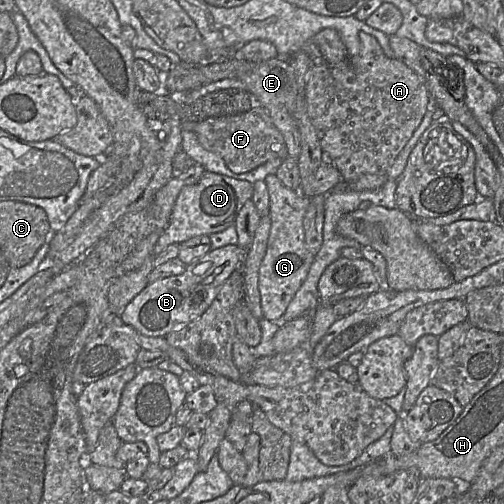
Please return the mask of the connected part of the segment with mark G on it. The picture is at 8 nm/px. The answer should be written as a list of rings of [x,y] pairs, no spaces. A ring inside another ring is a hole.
[[[268,175],[264,182],[270,199],[271,228],[266,253],[259,268],[258,287],[263,318],[273,322],[283,317],[305,281],[315,256],[306,247],[303,227],[310,198],[285,187],[275,175]]]

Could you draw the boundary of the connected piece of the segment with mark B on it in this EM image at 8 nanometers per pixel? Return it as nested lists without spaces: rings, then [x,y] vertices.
[[[226,245],[210,250],[189,264],[183,274],[149,283],[119,316],[125,324],[149,337],[164,337],[170,332],[181,329],[206,311],[225,281],[236,269],[240,269],[243,257],[244,251],[238,245]]]

